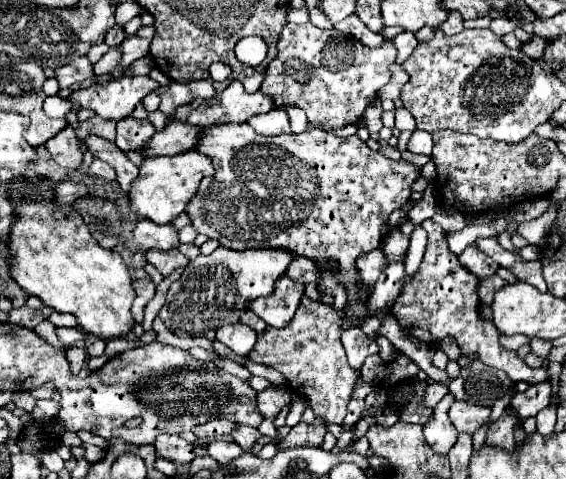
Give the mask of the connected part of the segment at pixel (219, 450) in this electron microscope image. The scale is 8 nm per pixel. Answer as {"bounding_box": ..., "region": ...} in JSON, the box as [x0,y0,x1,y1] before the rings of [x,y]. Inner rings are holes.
{"bounding_box":[206,441,244,463],"region":[[[210,441],[206,445],[206,451],[208,451],[210,457],[214,457],[220,463],[228,463],[230,459],[234,459],[234,457],[244,453],[242,447],[236,445],[234,441]]]}

